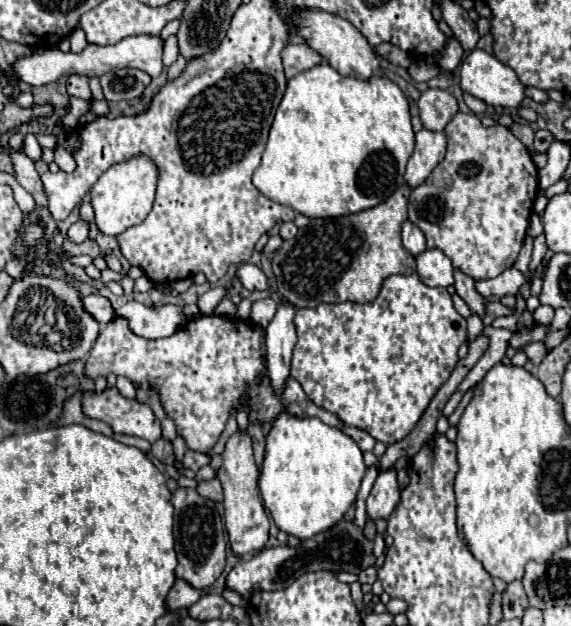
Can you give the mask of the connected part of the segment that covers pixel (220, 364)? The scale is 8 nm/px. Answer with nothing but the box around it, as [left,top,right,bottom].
[84,314,376,454]

